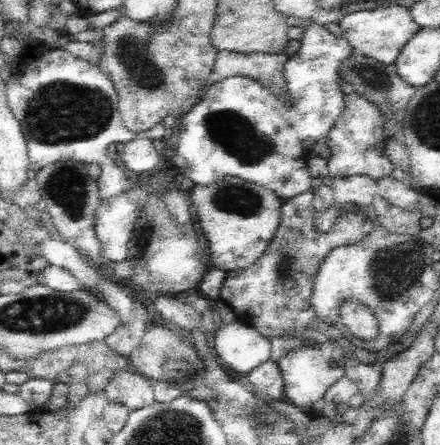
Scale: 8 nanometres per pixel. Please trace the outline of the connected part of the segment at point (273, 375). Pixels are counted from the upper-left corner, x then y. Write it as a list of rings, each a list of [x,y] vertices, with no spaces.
[[[266,360],[247,374],[243,380],[251,385],[258,396],[260,394],[269,396],[273,402],[283,400],[284,381],[277,362]]]

